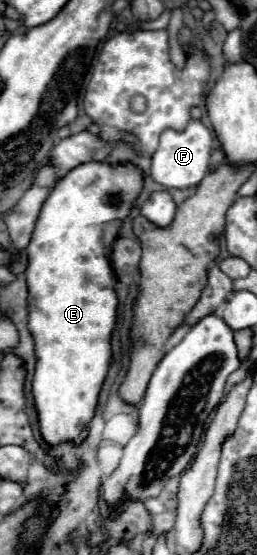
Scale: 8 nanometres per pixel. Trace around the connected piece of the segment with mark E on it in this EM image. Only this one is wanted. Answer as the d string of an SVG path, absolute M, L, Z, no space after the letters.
M89 161L71 169L45 199L35 223L35 231L25 249L29 257L29 265L25 269L25 281L29 289L27 327L35 341L37 357L31 393L37 411L37 425L47 445L73 441L95 415L97 399L113 357L111 333L117 323L117 295L113 289L115 275L103 240L115 240L118 237L121 219L129 215L141 189L143 175L133 165L107 165Z

